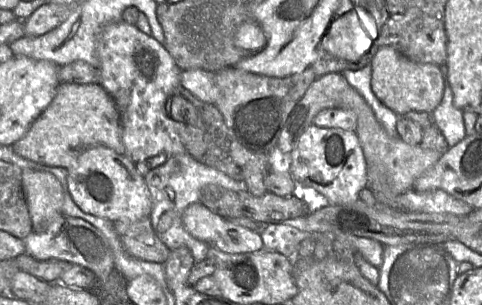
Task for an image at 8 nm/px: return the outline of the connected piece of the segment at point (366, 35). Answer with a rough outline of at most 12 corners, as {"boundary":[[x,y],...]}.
{"boundary":[[357,8],[332,20],[321,45],[354,62],[377,38]]}

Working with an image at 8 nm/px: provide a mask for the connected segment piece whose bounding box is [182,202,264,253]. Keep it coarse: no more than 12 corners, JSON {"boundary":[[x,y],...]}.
{"boundary":[[201,202],[184,210],[192,237],[226,253],[264,248],[258,232]]}

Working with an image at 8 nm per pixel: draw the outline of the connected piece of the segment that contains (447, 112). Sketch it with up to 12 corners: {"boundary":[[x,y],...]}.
{"boundary":[[446,65],[433,123],[452,147],[466,136],[463,113],[453,105]]}

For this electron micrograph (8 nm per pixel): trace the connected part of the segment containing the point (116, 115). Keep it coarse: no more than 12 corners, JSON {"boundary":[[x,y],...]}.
{"boundary":[[60,83],[12,147],[69,168],[97,145],[125,155],[99,83]]}

